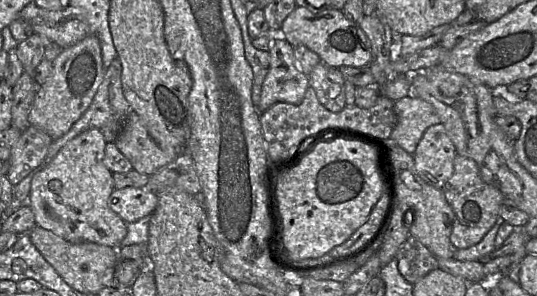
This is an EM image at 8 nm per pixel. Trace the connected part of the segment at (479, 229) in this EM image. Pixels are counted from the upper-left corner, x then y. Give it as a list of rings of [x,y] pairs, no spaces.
[[[455,156],[454,172],[441,190],[455,214],[450,241],[456,249],[479,243],[500,219],[499,208],[505,197],[498,188],[482,180],[478,165],[471,158]]]

